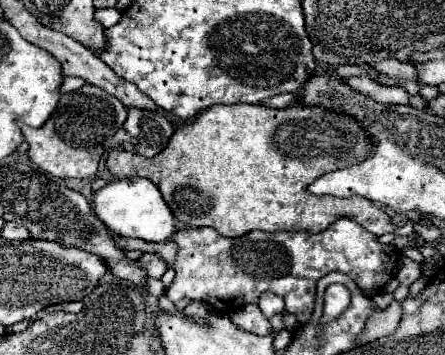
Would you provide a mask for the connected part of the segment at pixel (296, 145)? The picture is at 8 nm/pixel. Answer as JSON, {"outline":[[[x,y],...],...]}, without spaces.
{"outline":[[[213,105],[213,107],[209,107],[207,111],[201,111],[201,113],[195,117],[195,121],[179,125],[179,127],[175,129],[175,133],[171,135],[167,147],[165,147],[159,155],[155,155],[155,157],[151,157],[151,159],[143,159],[141,155],[127,153],[127,151],[123,151],[123,149],[113,149],[113,151],[109,153],[105,165],[107,165],[107,169],[111,171],[111,175],[113,175],[115,179],[147,177],[149,181],[153,181],[153,183],[159,187],[159,191],[163,193],[165,203],[171,207],[175,219],[177,219],[181,225],[187,225],[187,227],[213,227],[213,229],[217,229],[217,231],[219,231],[221,235],[225,235],[225,237],[241,237],[241,235],[245,235],[245,233],[249,233],[249,231],[255,231],[255,229],[259,229],[259,231],[273,231],[273,233],[277,233],[277,231],[307,231],[307,233],[319,233],[319,231],[325,231],[331,223],[335,223],[335,219],[341,219],[341,217],[351,217],[351,219],[355,219],[363,229],[371,231],[373,235],[385,235],[385,233],[393,233],[393,231],[395,231],[395,227],[393,227],[393,223],[391,223],[391,217],[389,217],[381,207],[377,207],[375,203],[371,203],[369,199],[361,199],[361,197],[339,199],[339,197],[329,197],[329,195],[327,195],[327,197],[315,197],[315,195],[311,195],[311,193],[307,191],[307,185],[313,183],[313,181],[321,175],[363,161],[363,159],[369,155],[367,141],[369,141],[367,135],[363,133],[363,129],[361,129],[351,117],[341,115],[341,113],[331,113],[331,111],[323,109],[323,107],[297,107],[297,105],[295,105],[295,107],[287,107],[287,109],[267,109],[267,107],[263,107],[263,105]]]}

